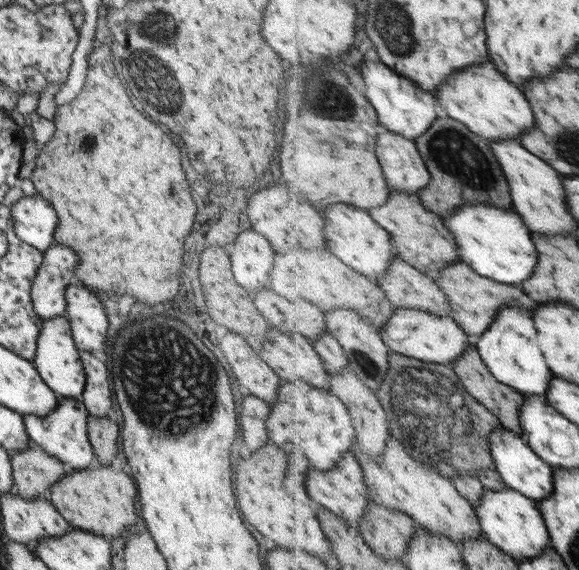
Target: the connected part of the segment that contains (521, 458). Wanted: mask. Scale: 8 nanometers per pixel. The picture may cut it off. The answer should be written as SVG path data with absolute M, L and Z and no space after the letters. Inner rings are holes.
M497 428L491 434L490 445L496 468L509 487L519 490L521 494L527 495L527 498L532 498L536 502L541 502L543 498L549 498L555 492L555 468L545 462L530 447L525 436L515 434L509 428Z

